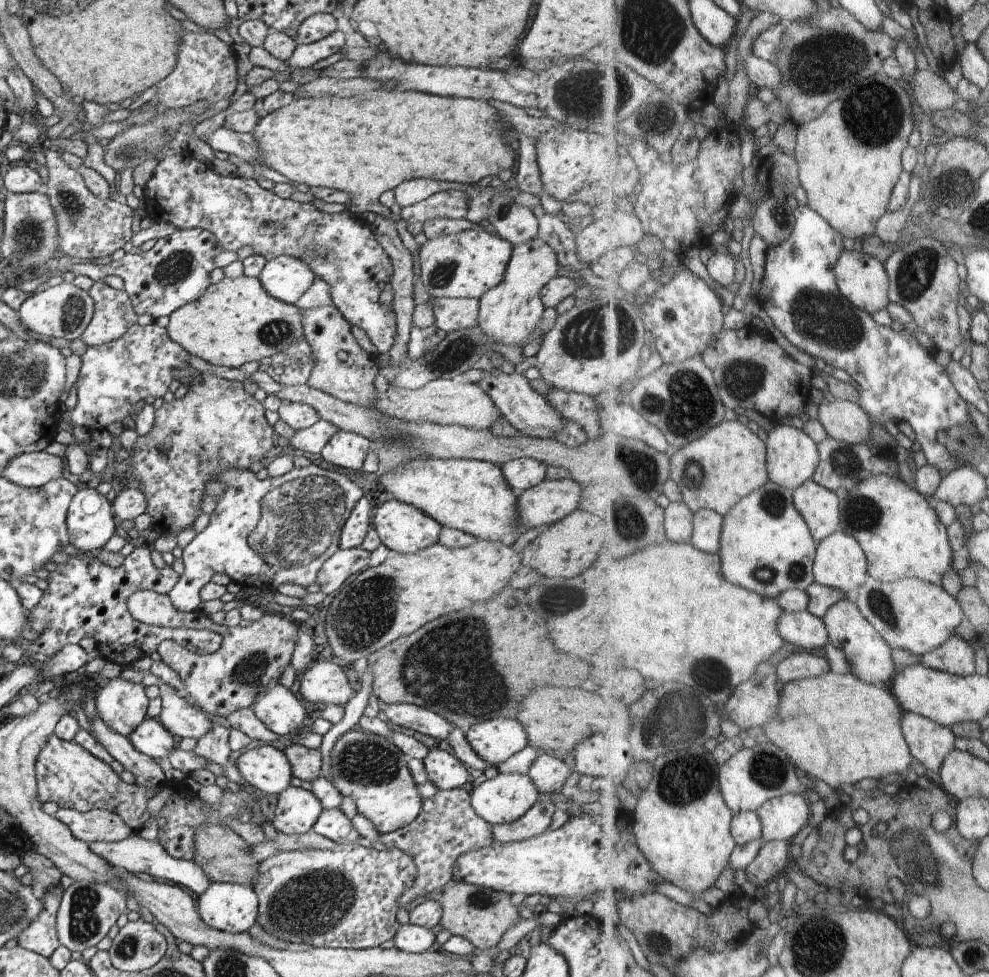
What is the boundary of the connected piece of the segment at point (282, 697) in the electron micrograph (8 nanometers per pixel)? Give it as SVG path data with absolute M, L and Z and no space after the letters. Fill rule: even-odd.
M272 684L265 691L260 691L254 699L251 706L252 712L256 715L256 718L263 722L272 732L277 735L293 734L298 735L301 731L299 728L308 722L308 715L302 703L292 691L284 687L282 684Z

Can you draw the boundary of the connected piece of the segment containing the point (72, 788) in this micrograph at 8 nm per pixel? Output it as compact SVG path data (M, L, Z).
M54 732L43 744L35 760L37 799L41 802L56 802L60 809L74 809L85 813L92 809L106 809L116 813L133 831L142 830L152 817L146 808L152 798L149 791L136 783L122 781L109 764L90 754L76 741L61 739Z

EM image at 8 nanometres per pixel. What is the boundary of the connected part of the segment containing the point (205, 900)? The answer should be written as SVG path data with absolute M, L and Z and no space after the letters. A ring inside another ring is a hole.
M212 882L198 895L198 914L215 931L246 933L255 924L258 901L251 885Z

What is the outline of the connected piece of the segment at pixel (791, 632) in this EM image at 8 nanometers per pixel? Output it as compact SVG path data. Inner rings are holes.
M786 611L779 624L779 634L803 650L825 648L831 641L827 622L812 611Z

